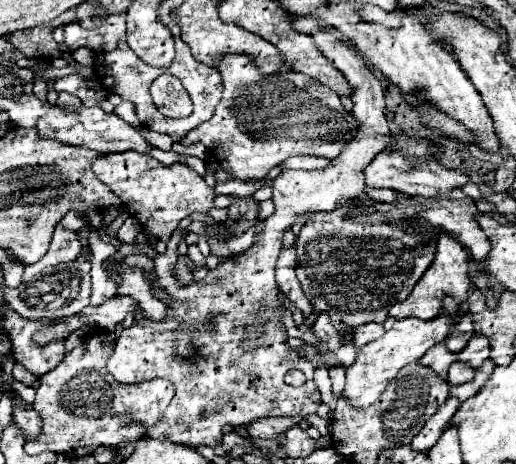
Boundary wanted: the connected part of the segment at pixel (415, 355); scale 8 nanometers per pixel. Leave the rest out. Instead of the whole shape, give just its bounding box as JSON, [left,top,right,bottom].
[342,298,462,410]

